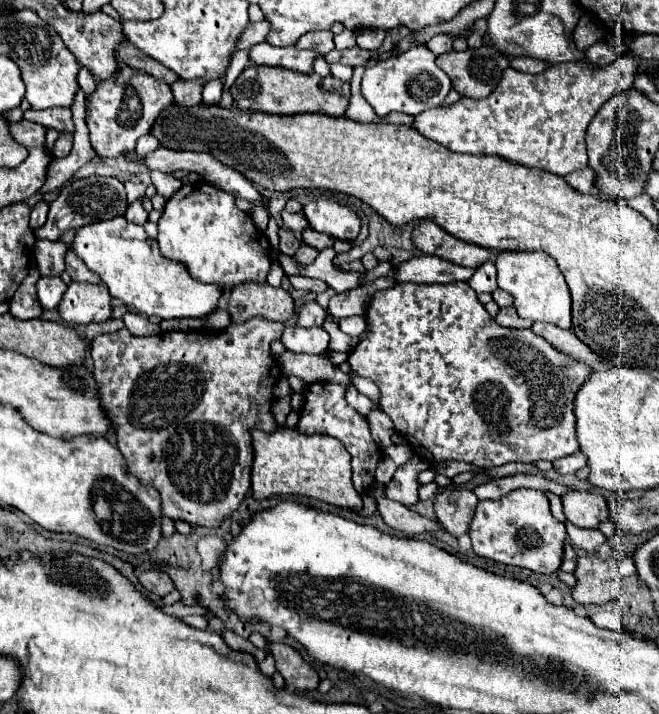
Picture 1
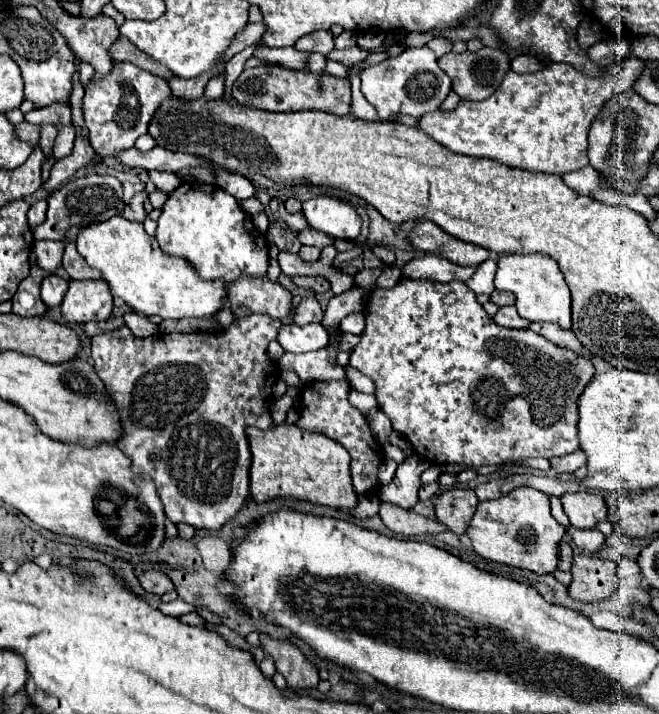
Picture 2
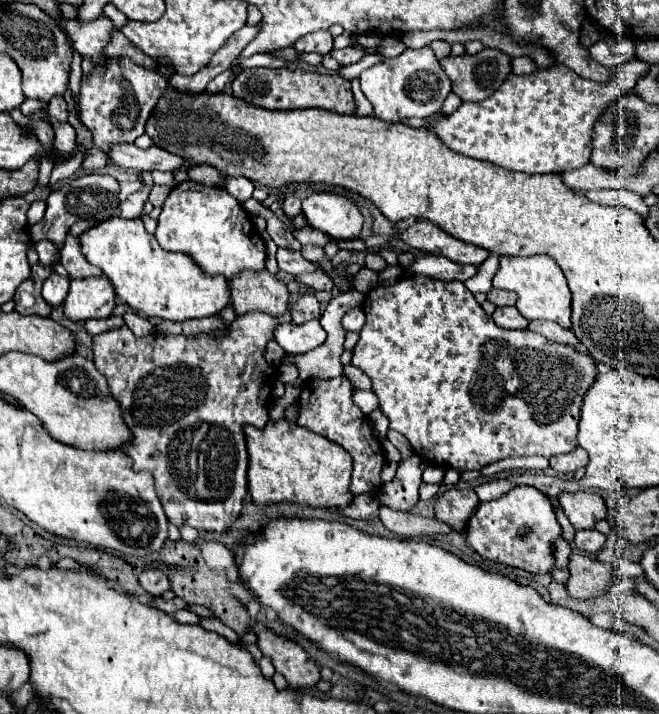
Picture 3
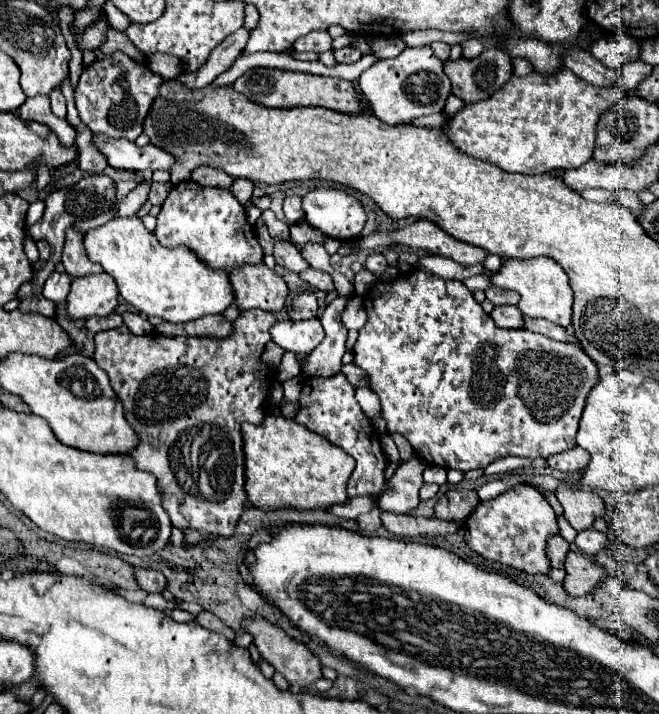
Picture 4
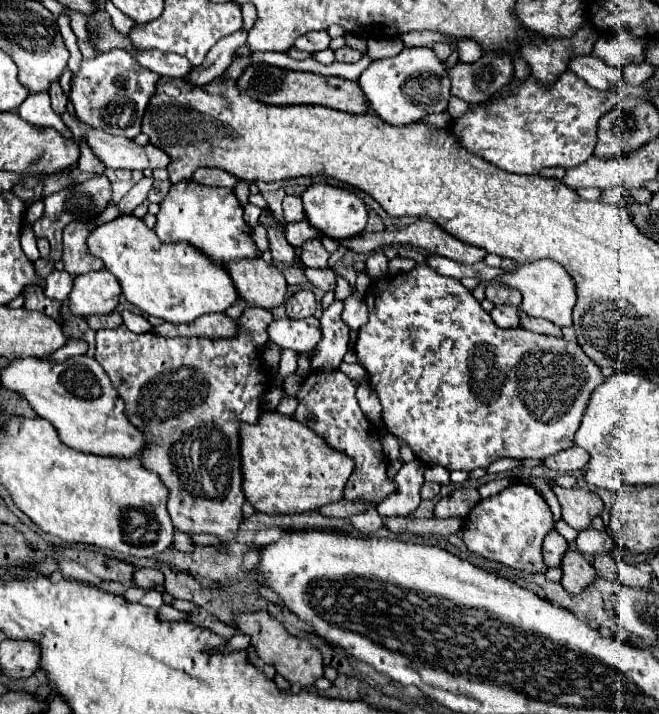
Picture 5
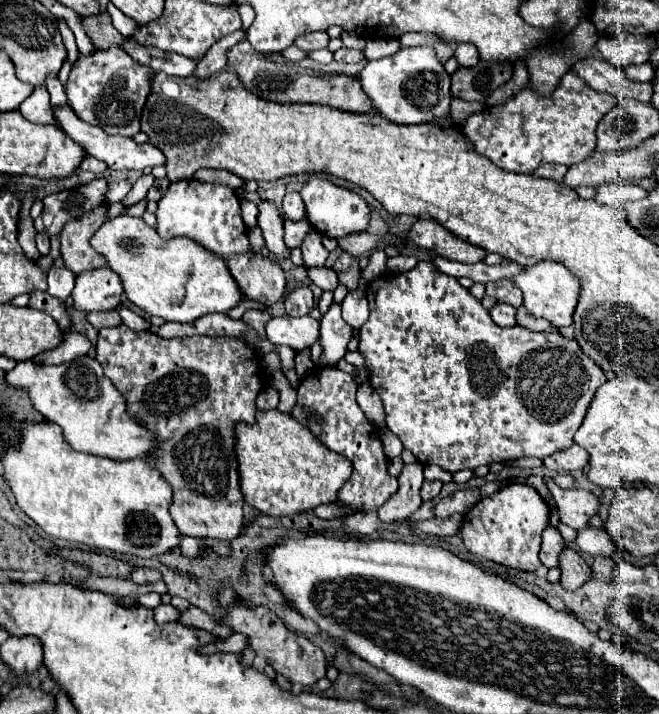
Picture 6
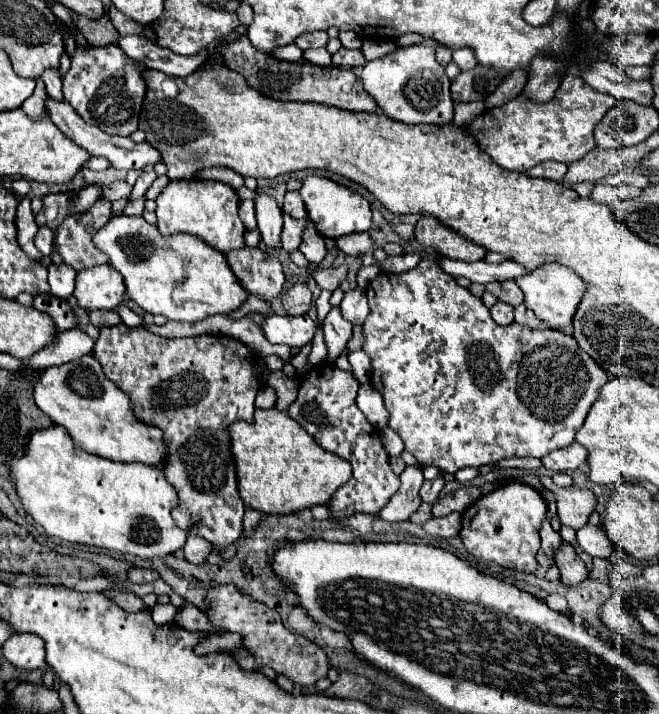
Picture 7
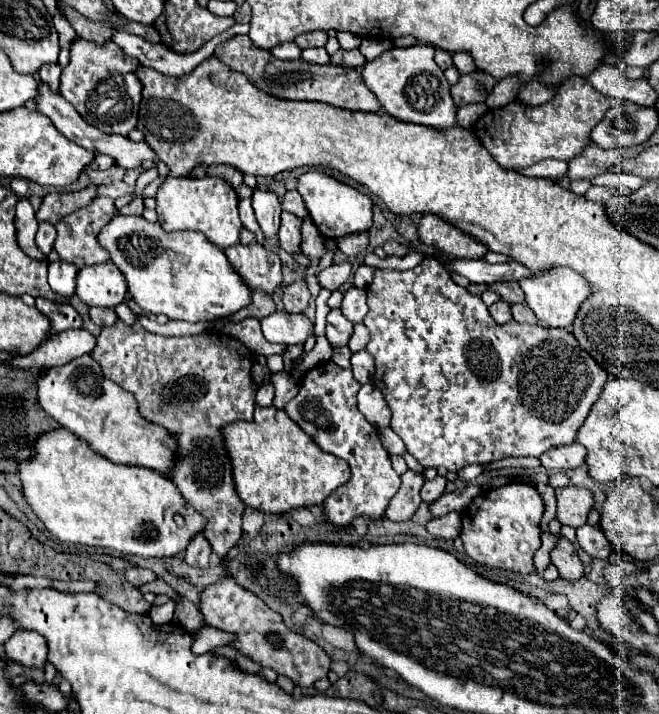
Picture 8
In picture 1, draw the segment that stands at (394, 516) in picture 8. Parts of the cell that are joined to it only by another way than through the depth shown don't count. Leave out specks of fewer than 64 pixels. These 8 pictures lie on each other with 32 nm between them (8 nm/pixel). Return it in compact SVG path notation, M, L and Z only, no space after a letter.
M414 456L406 464L398 466L390 484L384 486L384 496L394 500L394 502L400 502L402 506L416 504L418 502L418 486L420 486L418 474L426 468L430 468L430 464L418 456Z

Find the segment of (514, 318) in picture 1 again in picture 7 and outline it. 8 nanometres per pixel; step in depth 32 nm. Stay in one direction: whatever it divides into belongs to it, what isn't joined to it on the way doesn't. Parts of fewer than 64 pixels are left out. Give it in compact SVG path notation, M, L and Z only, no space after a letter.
M496 302L496 304L490 308L490 314L492 314L494 322L500 324L500 326L506 326L506 324L512 324L512 322L514 322L514 308L512 308L510 304Z

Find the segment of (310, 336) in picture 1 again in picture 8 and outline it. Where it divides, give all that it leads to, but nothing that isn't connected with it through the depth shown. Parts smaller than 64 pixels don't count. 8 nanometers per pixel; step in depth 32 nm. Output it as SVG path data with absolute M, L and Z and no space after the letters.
M274 312L260 320L262 334L268 342L278 344L298 344L306 342L312 334L312 322L304 314L288 314L288 312Z

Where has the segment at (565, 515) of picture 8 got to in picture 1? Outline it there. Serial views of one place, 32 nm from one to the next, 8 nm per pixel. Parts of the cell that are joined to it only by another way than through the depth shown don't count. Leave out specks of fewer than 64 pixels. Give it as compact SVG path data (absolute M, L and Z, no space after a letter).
M568 492L562 496L562 504L566 518L578 528L598 528L610 516L606 498L596 492Z

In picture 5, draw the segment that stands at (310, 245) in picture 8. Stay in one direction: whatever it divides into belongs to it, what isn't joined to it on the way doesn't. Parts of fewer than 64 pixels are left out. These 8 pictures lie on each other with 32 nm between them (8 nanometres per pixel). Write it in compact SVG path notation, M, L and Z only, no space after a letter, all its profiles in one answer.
M320 238L308 240L302 244L302 262L308 268L328 268L328 256L330 252L322 246Z

